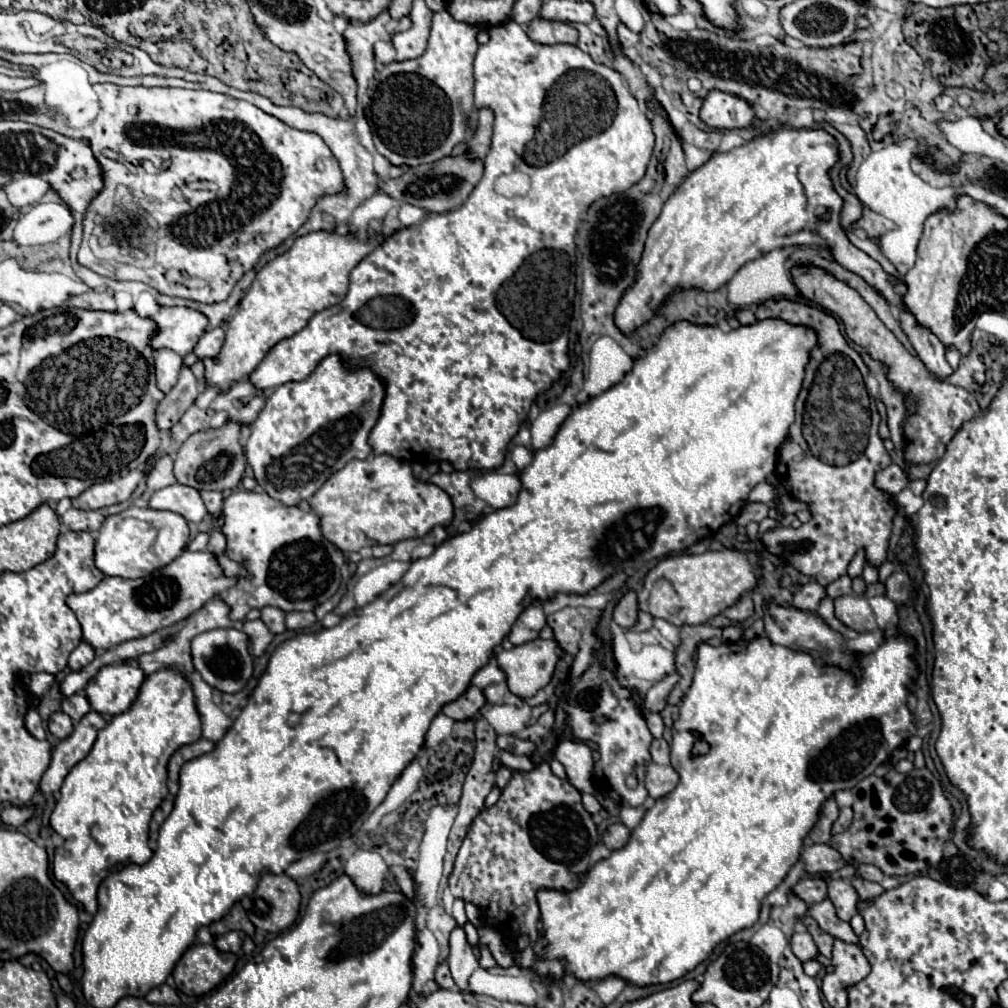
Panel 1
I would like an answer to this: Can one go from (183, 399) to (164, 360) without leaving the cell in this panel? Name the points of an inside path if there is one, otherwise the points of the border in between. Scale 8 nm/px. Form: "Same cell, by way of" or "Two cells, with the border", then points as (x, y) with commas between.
Two cells, with the border (164, 394), (167, 394), (175, 386), (175, 383), (177, 383), (178, 381), (182, 366), (184, 366)

